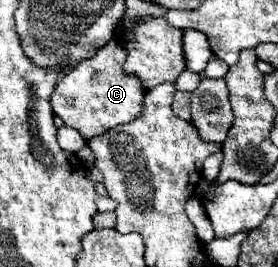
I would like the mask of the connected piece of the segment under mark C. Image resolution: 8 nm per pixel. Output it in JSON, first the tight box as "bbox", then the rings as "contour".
{"bbox":[50,40,146,168],"contour":[[[114,40],[108,42],[104,48],[96,52],[94,58],[80,62],[80,66],[68,70],[62,78],[58,78],[58,84],[50,96],[54,116],[58,116],[66,126],[76,128],[80,136],[86,140],[86,146],[76,154],[86,164],[86,168],[93,168],[95,162],[94,154],[88,146],[90,138],[100,136],[106,130],[118,124],[126,124],[140,116],[146,92],[134,76],[122,72],[124,58],[126,50],[116,46]]]}

